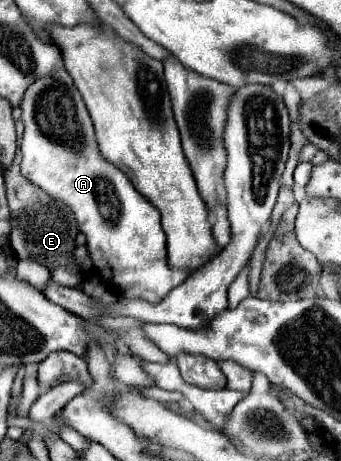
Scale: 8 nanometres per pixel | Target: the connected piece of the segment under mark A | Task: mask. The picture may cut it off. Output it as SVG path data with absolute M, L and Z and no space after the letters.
M61 66L55 68L55 72L35 80L35 84L31 84L31 88L27 88L23 96L21 110L21 120L25 124L25 134L21 140L23 176L43 188L43 192L47 192L53 200L59 200L67 204L67 208L71 208L79 230L87 238L87 250L93 266L101 272L105 282L113 284L115 280L121 298L141 298L151 304L159 304L159 300L163 300L163 296L167 296L171 288L183 284L187 272L171 270L167 266L167 252L163 246L165 232L159 222L159 212L133 188L133 184L127 180L127 176L123 176L119 168L101 158L95 142L93 122L69 72Z

